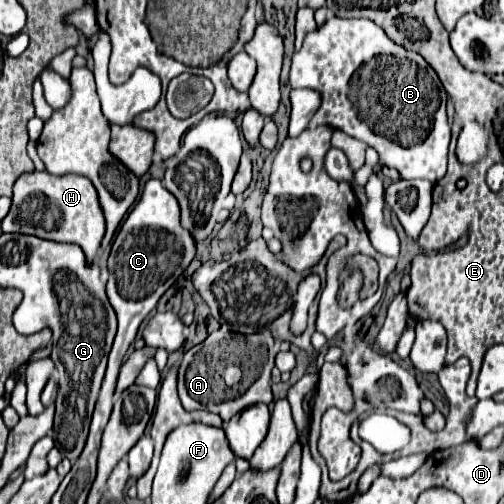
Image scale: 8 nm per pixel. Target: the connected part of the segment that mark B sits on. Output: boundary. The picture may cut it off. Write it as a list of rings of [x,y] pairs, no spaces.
[[[329,18],[317,32],[307,34],[303,48],[295,52],[289,84],[291,88],[313,88],[323,96],[321,108],[311,118],[309,128],[327,124],[347,132],[357,140],[367,142],[379,152],[381,162],[389,168],[397,168],[405,180],[425,178],[437,182],[445,176],[447,148],[451,138],[451,128],[445,112],[447,92],[443,90],[443,84],[439,82],[435,70],[431,70],[421,54],[409,52],[403,46],[391,42],[391,38],[387,38],[383,28],[379,28],[375,22]]]

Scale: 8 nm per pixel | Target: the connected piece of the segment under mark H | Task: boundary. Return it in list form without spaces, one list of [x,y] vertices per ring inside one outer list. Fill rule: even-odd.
[[[31,172],[15,182],[13,206],[9,216],[3,220],[3,232],[21,232],[45,240],[77,244],[85,252],[87,264],[93,264],[105,234],[105,218],[97,190],[89,178],[77,174],[53,176],[49,172]]]

